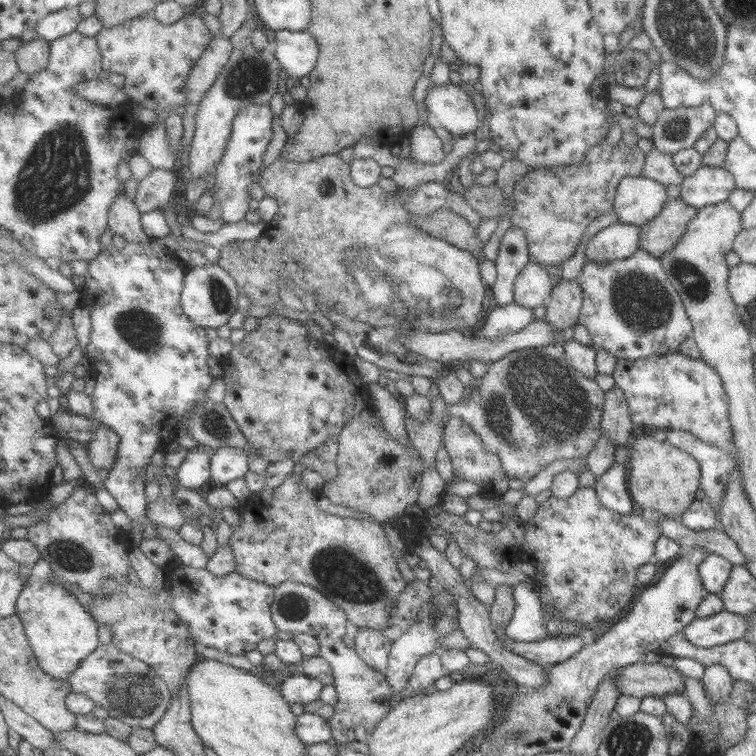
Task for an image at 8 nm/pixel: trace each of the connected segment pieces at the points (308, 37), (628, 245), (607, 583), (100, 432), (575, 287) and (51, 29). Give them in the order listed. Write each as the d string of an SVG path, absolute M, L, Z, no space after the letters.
M308 30L276 32L275 49L291 80L309 78L320 62L320 42Z
M617 222L600 230L589 239L585 262L624 260L632 256L640 248L640 229L637 224Z
M583 486L578 488L569 500L551 496L534 517L525 522L525 529L522 556L526 556L524 560L534 564L536 568L536 590L543 608L547 636L550 638L576 635L583 624L593 628L618 616L634 600L638 569L654 561L655 542L661 535L655 518L646 520L634 512L614 512L602 505L593 487Z
M97 425L94 438L87 443L94 466L101 472L110 472L119 462L122 438L107 425Z
M562 278L553 287L551 297L546 303L546 321L562 332L566 328L574 327L583 303L582 287L574 281L567 281Z
M80 8L62 9L61 12L50 14L44 20L40 20L36 31L41 38L54 42L59 38L74 34L78 30L78 24L84 20L80 14Z

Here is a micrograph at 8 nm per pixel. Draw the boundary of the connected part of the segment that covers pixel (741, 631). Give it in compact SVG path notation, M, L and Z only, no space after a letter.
M723 610L708 618L695 618L681 633L690 644L710 648L745 638L748 629L749 623L745 616Z

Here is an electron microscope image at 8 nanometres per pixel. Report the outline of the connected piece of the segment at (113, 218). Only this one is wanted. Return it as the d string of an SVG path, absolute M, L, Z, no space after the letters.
M125 192L114 203L110 215L109 229L115 235L125 236L129 242L138 242L146 245L153 244L154 237L146 232L143 222L143 212L137 201L132 201Z

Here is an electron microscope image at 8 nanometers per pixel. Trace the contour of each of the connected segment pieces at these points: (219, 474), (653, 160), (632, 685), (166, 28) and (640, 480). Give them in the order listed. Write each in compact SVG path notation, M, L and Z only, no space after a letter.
M226 446L213 452L213 485L227 486L234 480L246 478L250 472L250 456L246 454L244 448L234 448L234 446Z
M652 147L645 160L643 174L665 187L681 186L685 176L676 168L671 154Z
M638 661L619 668L613 678L620 694L634 696L640 700L648 696L668 696L672 693L684 693L684 676L673 665L666 667L660 663Z
M156 13L139 17L126 22L116 28L103 28L96 36L104 55L104 68L111 73L118 73L126 77L122 90L134 100L134 102L156 112L170 108L170 114L185 116L188 108L189 96L188 83L192 70L200 59L206 54L214 40L215 23L211 19L203 18L194 13L188 14L183 20L174 24L166 25L158 20Z
M646 431L642 438L632 439L629 444L629 456L627 466L632 470L628 476L628 488L632 501L644 511L653 510L657 514L679 519L686 509L696 499L696 493L700 490L701 480L700 463L690 454L666 443L666 440L652 438L653 432Z

